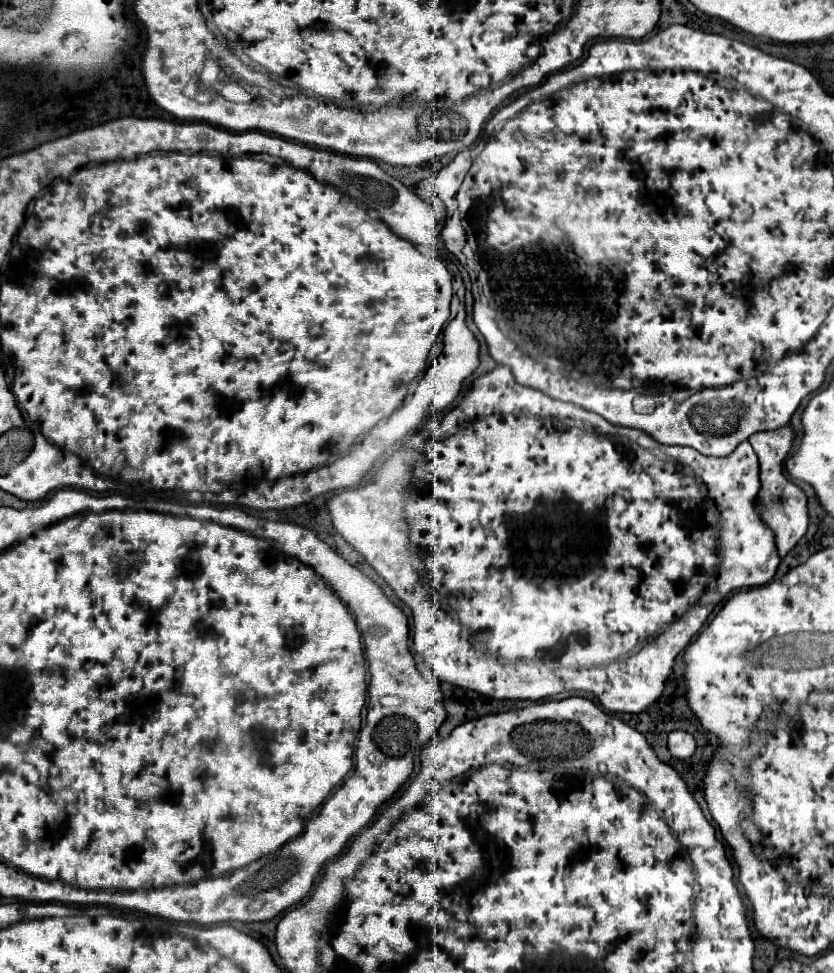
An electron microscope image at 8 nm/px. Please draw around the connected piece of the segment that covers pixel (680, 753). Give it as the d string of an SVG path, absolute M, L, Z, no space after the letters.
M674 730L668 734L668 750L674 758L678 760L684 760L684 758L690 758L696 750L696 740L692 734L688 732L682 732L682 730Z

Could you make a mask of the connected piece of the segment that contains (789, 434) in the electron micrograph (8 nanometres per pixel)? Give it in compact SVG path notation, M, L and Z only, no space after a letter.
M786 424L778 430L756 432L750 436L750 444L760 460L760 480L762 480L760 516L776 534L778 554L782 558L798 544L798 540L806 534L806 528L808 528L808 498L806 498L806 494L802 494L802 490L794 482L790 482L784 476L784 470L782 470L782 464L794 444L794 438L796 438L796 430L790 424Z

